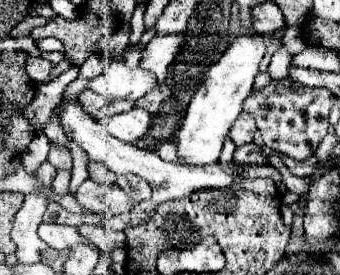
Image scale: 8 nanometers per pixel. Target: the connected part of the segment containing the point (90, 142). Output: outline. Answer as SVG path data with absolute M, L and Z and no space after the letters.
M73 100L71 104L65 106L65 110L61 112L61 126L65 130L65 134L73 136L73 140L89 154L91 160L103 162L105 166L109 166L115 174L137 174L141 178L145 178L152 188L152 196L149 200L143 200L135 204L133 211L129 214L121 214L112 216L109 219L103 219L102 227L110 228L114 231L124 231L129 227L145 224L154 214L157 206L169 200L179 200L179 198L187 198L193 192L205 190L205 188L231 188L235 184L239 184L245 174L241 174L241 168L253 166L253 164L239 164L239 162L229 162L229 164L209 164L207 168L199 168L199 166L183 166L183 164L171 164L161 160L155 152L139 148L135 144L125 144L121 140L115 140L107 128L103 124L99 124L95 118L91 118L77 100Z

